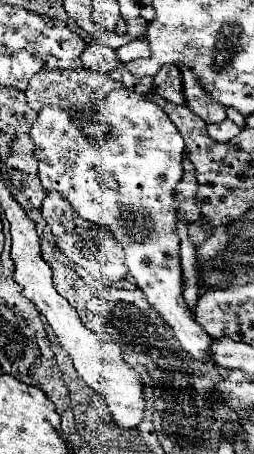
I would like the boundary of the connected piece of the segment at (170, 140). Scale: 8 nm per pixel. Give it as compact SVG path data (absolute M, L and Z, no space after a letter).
M117 89L103 105L103 119L113 127L113 133L103 143L91 143L81 129L73 123L69 113L53 107L45 107L39 111L31 137L35 141L35 159L39 163L39 179L47 191L61 191L65 199L73 205L79 217L105 225L113 231L115 239L125 249L127 267L137 283L137 287L145 293L149 305L163 317L163 321L175 331L181 347L191 353L195 359L203 363L211 363L209 345L211 337L201 329L195 321L193 311L187 307L183 299L183 277L179 263L179 235L175 227L175 211L173 211L173 187L181 181L183 167L183 139L179 131L169 123L159 105L147 101L147 95L137 95L129 89Z

